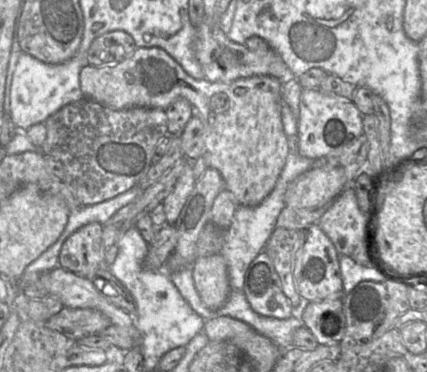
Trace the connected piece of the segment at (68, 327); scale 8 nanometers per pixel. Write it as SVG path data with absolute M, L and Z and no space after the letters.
M63 307L59 313L50 316L45 325L76 342L87 336L99 335L112 324L109 318L97 309Z

